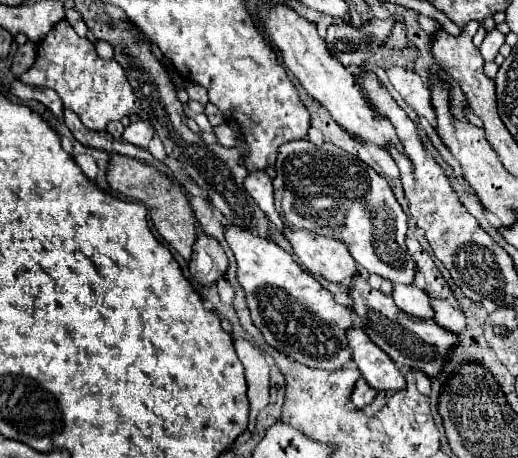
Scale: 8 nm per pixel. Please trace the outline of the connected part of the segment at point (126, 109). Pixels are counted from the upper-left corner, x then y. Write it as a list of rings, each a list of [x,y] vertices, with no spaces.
[[[60,21],[52,31],[38,43],[38,55],[34,65],[18,77],[22,83],[32,87],[50,87],[60,97],[66,109],[72,109],[80,121],[92,131],[104,131],[110,121],[140,113],[140,99],[136,99],[126,71],[114,59],[102,59],[94,51],[94,45],[80,37],[68,21]]]

